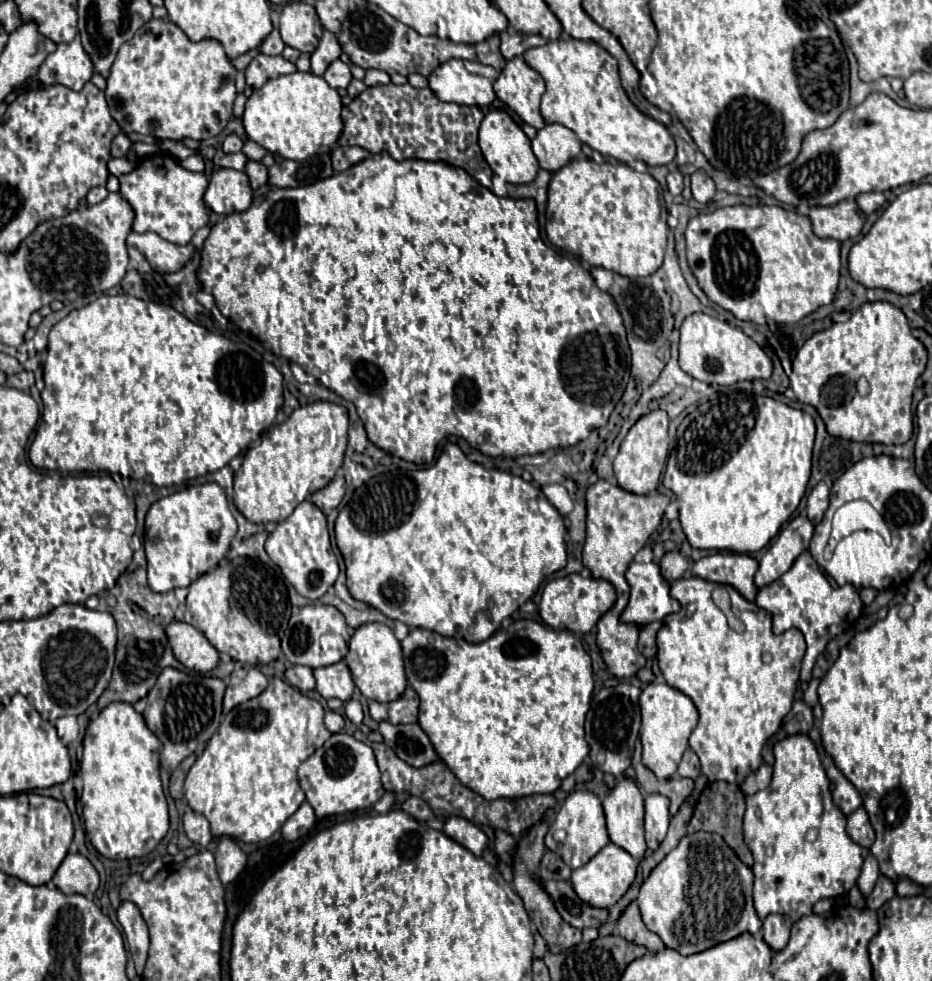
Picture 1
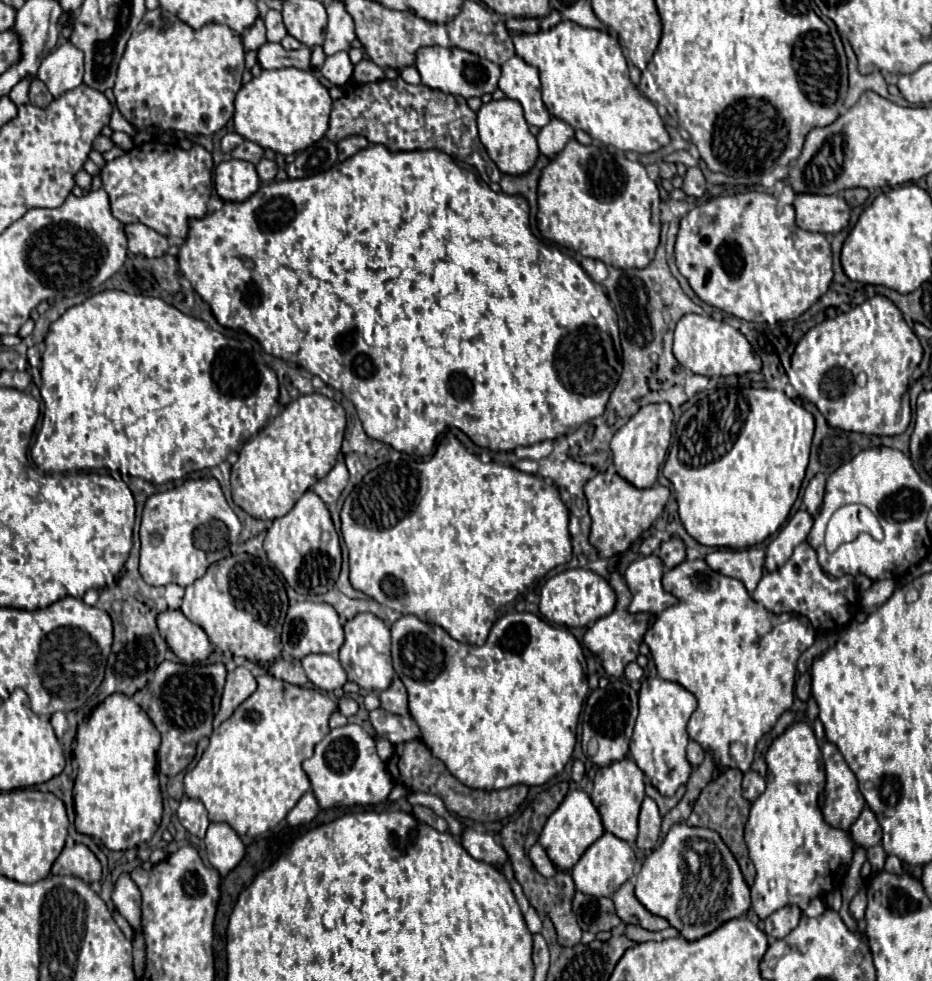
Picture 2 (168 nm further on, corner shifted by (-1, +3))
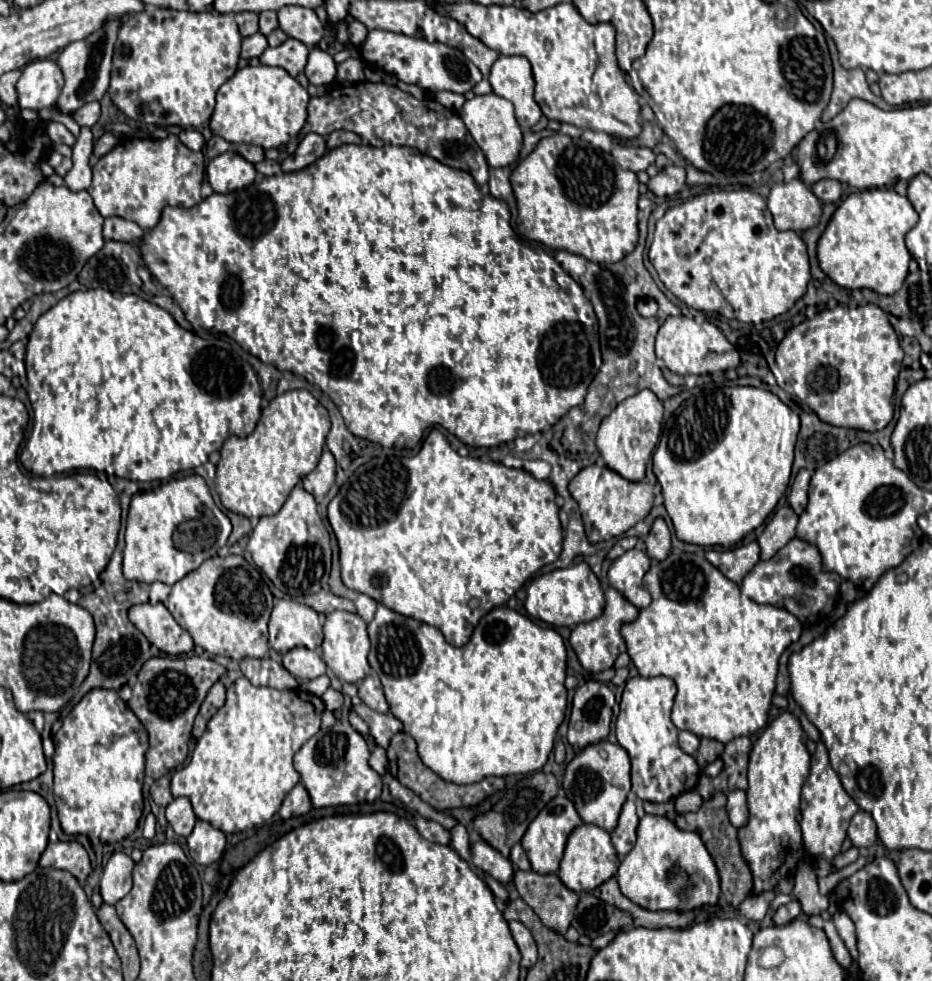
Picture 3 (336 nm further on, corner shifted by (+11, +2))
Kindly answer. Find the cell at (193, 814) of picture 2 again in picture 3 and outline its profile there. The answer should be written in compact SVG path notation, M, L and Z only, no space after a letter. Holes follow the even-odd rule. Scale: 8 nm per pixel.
M178 797L166 807L166 819L168 819L170 827L174 829L174 833L182 835L182 837L188 837L196 823L196 815L186 797Z

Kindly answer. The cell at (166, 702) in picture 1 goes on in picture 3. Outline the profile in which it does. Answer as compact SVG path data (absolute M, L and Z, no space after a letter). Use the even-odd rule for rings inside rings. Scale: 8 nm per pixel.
M154 657L144 663L134 685L134 695L128 707L136 713L148 731L150 747L146 751L146 777L160 779L162 775L178 769L188 757L188 741L192 737L192 725L202 701L210 687L224 675L224 667L212 659L194 657Z

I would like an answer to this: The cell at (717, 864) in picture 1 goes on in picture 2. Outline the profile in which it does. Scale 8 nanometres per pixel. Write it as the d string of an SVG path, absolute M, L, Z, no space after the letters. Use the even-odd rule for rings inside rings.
M674 824L668 834L660 840L660 844L652 850L652 854L642 862L640 872L636 874L636 898L656 916L662 916L670 920L674 928L680 930L682 938L686 940L696 940L712 930L716 930L720 924L732 918L746 916L750 908L750 888L744 882L744 876L722 842L722 838L714 830L706 828L690 828L686 824Z

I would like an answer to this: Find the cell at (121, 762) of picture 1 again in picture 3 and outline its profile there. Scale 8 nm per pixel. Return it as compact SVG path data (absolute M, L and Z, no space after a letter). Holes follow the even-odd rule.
M94 689L70 711L56 733L56 753L53 756L53 792L62 831L68 835L86 835L102 843L118 843L136 831L142 817L142 781L144 753L148 749L148 733L138 717L126 707L118 693L110 689Z

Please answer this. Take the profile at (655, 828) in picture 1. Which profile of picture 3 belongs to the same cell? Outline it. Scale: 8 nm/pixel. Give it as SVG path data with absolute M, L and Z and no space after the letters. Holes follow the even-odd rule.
M628 799L622 807L620 819L618 819L618 827L610 833L612 835L612 843L618 851L620 857L624 857L636 843L636 829L638 829L638 815L636 815L636 803L634 799Z

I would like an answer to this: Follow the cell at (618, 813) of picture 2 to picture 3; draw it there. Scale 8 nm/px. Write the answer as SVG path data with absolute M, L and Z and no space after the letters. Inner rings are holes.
M600 741L596 745L588 745L586 749L578 751L576 757L566 765L566 775L562 783L566 797L576 805L578 815L584 823L596 825L608 833L612 833L618 825L618 817L622 805L632 789L630 783L630 759L620 745L610 741Z

